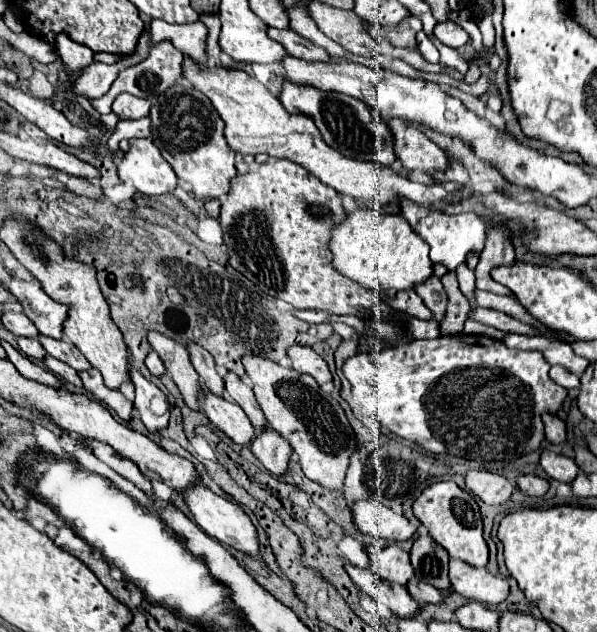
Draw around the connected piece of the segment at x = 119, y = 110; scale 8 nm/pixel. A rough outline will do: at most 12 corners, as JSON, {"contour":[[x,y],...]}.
{"contour":[[119,94],[113,114],[119,120],[139,120],[149,114],[151,102]]}

